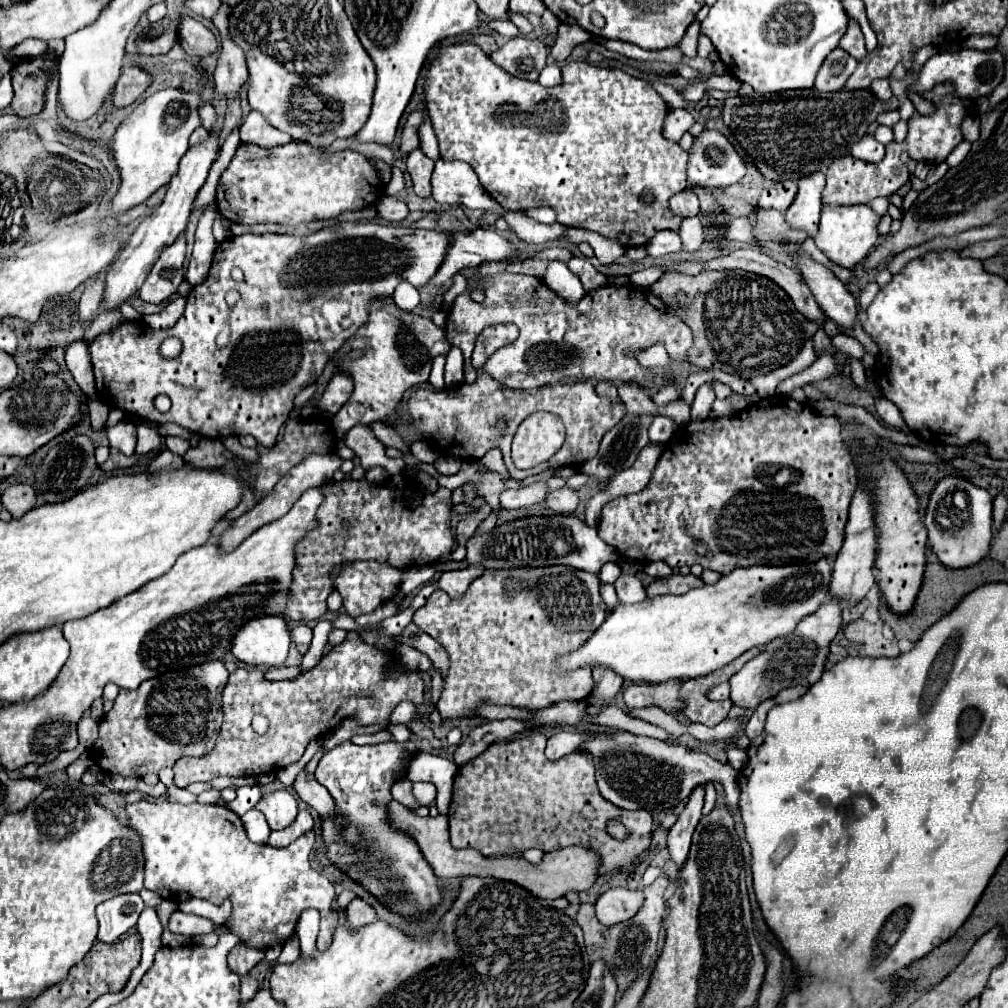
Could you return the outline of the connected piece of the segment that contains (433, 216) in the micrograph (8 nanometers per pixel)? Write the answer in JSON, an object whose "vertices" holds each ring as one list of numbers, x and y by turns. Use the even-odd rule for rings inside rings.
{"vertices":[[430,212,427,214,426,217,413,223,411,226,413,228,433,230,435,227,437,227,437,221,439,217,439,212]]}

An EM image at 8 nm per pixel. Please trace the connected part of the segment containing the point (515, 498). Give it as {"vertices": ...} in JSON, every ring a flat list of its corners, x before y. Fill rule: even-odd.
{"vertices":[[534,482,522,490,502,490,500,492,500,506,506,510,528,508,536,502,542,502,550,493,546,482]]}

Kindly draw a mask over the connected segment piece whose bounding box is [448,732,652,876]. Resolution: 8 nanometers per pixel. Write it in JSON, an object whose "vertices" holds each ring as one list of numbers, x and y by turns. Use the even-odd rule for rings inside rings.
{"vertices":[[542,734,514,738,510,742,496,742,488,746,472,762,458,768,454,778,454,796,450,804,450,844,454,848,474,848,482,856,520,856,530,848,554,852,566,846,584,846,600,856,598,876,614,870,626,870,650,846,652,840,652,812,650,810,620,810,604,800,596,788,594,762,588,752,572,752,556,762,544,758],[608,822,620,822,630,834,626,840,616,840,608,834]]}

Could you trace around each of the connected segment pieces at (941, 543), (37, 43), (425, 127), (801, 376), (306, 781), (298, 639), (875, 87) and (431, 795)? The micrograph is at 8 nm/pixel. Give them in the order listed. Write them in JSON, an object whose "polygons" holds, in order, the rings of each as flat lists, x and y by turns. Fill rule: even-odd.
{"polygons":[[[958,474,940,478,930,492,924,524,928,528,928,540,944,566,964,568,976,564,988,554,992,540,992,498,988,490,978,488,970,480]],[[26,39,20,45,12,49,9,55,13,54,19,58,34,58,47,51,47,45,39,39]],[[426,116,422,126,420,126,420,148,422,152,432,158,432,160,438,160,438,142,436,142,436,136,434,136,434,130,430,126,430,118]],[[824,354,824,356,818,356,816,362,808,366,806,370,787,378,787,383,780,383,776,394,790,395,796,388,825,378,832,378,836,374,838,374,838,362,834,360,834,356]],[[300,772,296,782,294,782,294,790,296,794,306,802,310,804,324,820,328,818,340,818,338,816,338,810,336,810,336,802,332,800,332,796,328,794,328,790,316,782,314,774,306,774,306,772]],[[296,626,296,628,292,628,292,640,294,640,298,652,306,654,306,650,308,650,308,646,312,642,312,628,308,628,308,626]],[[884,78,884,80,874,80,870,84,870,90,880,98,880,100,888,100,892,96,892,90,890,90,890,78]],[[430,782,414,784,412,794,414,794,414,798,416,798,420,806,430,806,434,802,434,798,436,798,436,788]]]}

